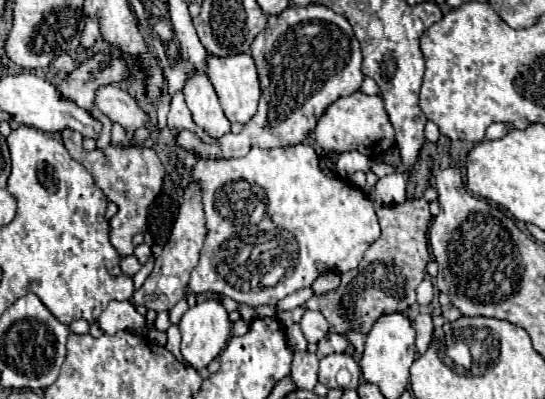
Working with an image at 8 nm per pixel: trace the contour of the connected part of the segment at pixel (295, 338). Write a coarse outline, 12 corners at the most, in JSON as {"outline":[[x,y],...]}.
{"outline":[[299,324],[287,328],[287,344],[291,350],[305,352],[307,340]]}

